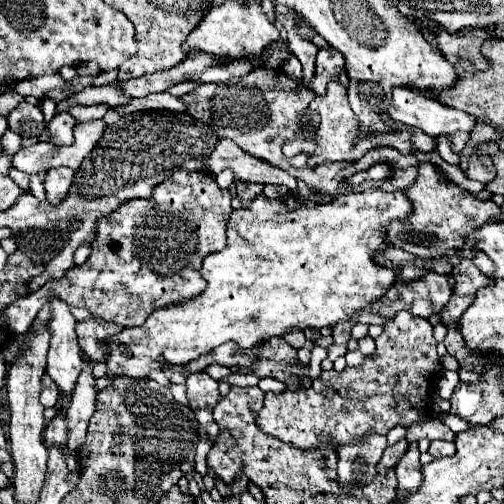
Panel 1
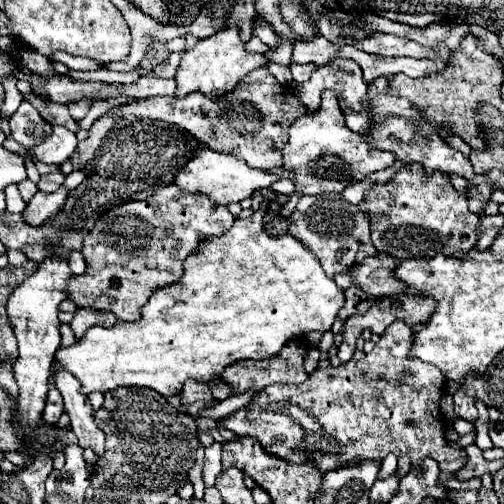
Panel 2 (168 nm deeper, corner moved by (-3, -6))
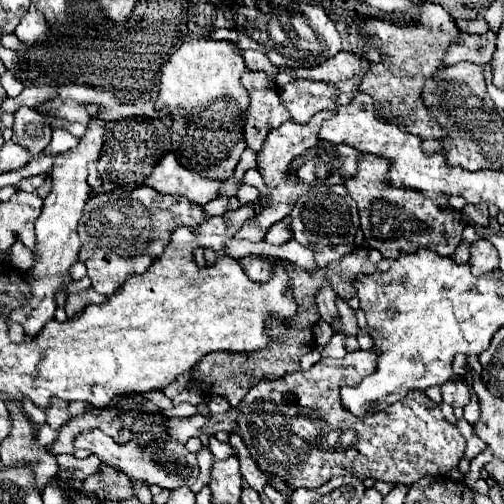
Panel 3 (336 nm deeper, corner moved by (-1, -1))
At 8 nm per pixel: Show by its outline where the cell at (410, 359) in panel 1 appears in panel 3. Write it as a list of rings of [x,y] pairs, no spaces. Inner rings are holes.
[[[358,350],[352,354],[346,354],[344,358],[322,358],[318,364],[314,364],[308,372],[292,372],[286,374],[280,380],[260,380],[248,396],[232,408],[226,414],[214,414],[210,418],[202,414],[194,414],[188,418],[168,418],[164,422],[166,434],[178,442],[186,442],[192,436],[200,434],[216,434],[220,430],[226,430],[230,434],[238,434],[244,444],[250,450],[250,456],[258,464],[258,468],[266,474],[274,474],[282,478],[290,490],[298,488],[318,488],[326,484],[332,476],[342,474],[354,474],[356,478],[374,478],[384,480],[390,484],[404,484],[410,486],[418,482],[420,478],[428,474],[446,474],[446,470],[452,470],[458,466],[464,450],[466,440],[460,434],[460,430],[444,418],[440,412],[440,406],[434,404],[424,392],[408,392],[406,398],[390,404],[386,410],[374,412],[370,418],[356,418],[340,404],[340,388],[342,386],[358,386],[368,374],[374,372],[374,366],[378,362],[378,354],[374,350]]]

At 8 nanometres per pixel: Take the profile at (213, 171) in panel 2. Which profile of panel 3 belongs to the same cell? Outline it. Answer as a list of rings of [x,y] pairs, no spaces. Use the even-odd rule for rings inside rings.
[[[170,152],[162,156],[162,162],[158,162],[158,166],[154,166],[144,186],[150,186],[162,194],[184,196],[196,204],[206,204],[216,198],[220,182],[202,178],[198,172],[182,166]]]

